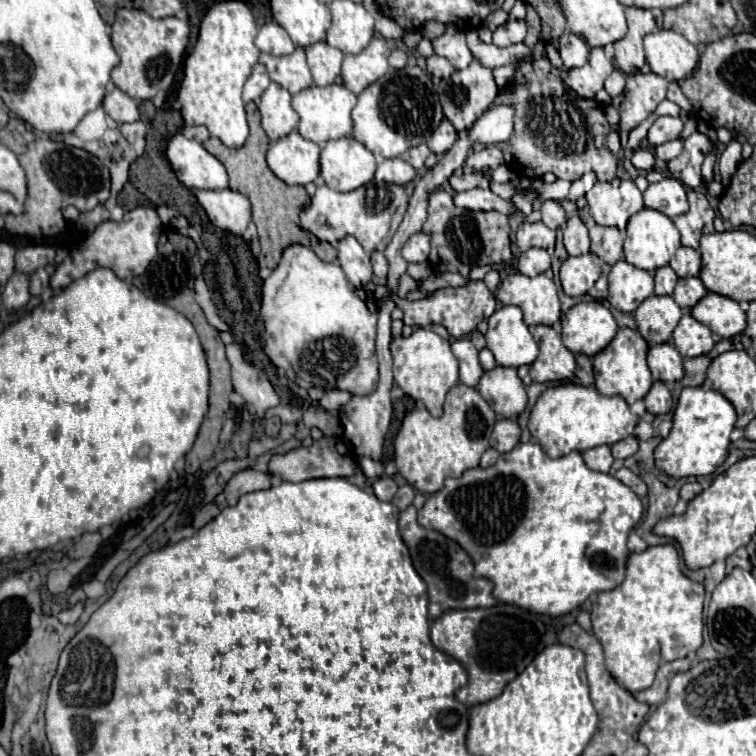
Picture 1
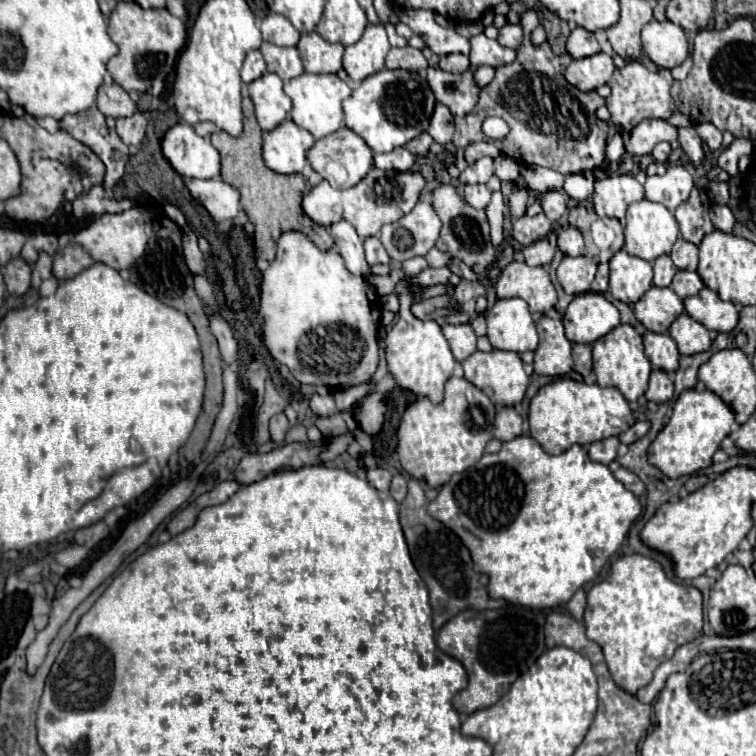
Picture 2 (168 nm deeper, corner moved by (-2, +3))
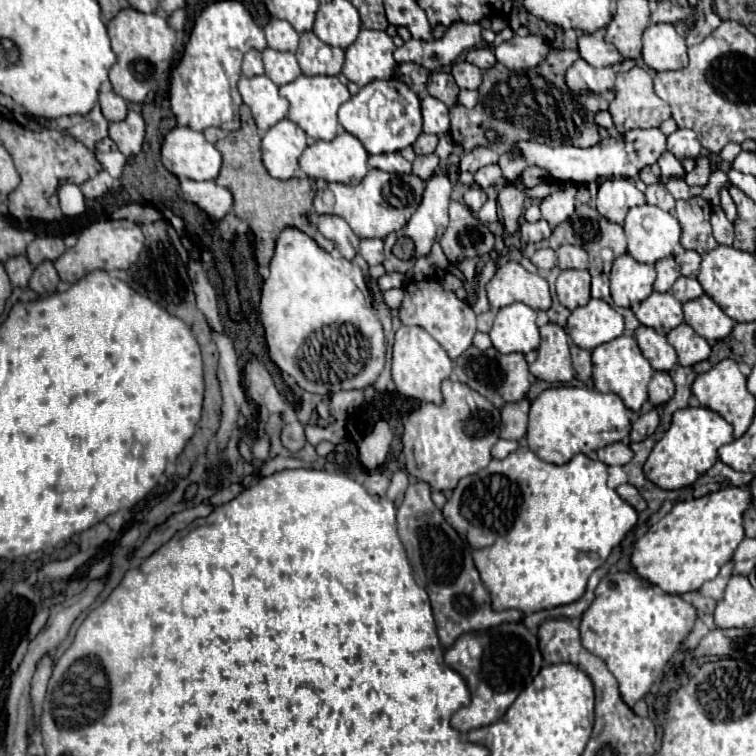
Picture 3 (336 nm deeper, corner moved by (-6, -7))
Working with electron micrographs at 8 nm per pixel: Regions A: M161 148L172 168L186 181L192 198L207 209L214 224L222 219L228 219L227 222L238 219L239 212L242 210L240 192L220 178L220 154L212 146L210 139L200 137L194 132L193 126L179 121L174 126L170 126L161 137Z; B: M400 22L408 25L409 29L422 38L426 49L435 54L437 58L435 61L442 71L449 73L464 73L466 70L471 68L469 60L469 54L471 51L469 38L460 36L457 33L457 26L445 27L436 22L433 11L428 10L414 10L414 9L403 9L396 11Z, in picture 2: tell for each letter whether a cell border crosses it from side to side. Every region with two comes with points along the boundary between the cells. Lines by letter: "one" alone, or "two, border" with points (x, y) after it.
A: two, border (219, 177), (191, 178), (186, 181)
B: two, border (468, 56), (463, 53), (448, 53), (437, 58)

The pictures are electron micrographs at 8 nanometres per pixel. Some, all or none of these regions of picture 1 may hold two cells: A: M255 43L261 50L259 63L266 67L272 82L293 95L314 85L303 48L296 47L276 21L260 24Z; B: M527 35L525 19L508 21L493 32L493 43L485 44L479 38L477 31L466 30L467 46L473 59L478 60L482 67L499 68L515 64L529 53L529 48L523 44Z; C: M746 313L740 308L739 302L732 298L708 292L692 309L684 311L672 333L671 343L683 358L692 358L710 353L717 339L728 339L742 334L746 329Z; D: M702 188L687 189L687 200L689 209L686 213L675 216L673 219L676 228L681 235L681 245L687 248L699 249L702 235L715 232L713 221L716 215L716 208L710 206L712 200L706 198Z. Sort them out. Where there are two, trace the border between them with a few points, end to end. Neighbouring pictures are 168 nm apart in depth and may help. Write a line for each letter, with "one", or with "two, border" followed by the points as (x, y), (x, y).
A: two, border (296, 49), (279, 55), (261, 53)
B: two, border (492, 43), (501, 47), (513, 43), (522, 43)
C: two, border (687, 311), (701, 321), (717, 338)
D: one

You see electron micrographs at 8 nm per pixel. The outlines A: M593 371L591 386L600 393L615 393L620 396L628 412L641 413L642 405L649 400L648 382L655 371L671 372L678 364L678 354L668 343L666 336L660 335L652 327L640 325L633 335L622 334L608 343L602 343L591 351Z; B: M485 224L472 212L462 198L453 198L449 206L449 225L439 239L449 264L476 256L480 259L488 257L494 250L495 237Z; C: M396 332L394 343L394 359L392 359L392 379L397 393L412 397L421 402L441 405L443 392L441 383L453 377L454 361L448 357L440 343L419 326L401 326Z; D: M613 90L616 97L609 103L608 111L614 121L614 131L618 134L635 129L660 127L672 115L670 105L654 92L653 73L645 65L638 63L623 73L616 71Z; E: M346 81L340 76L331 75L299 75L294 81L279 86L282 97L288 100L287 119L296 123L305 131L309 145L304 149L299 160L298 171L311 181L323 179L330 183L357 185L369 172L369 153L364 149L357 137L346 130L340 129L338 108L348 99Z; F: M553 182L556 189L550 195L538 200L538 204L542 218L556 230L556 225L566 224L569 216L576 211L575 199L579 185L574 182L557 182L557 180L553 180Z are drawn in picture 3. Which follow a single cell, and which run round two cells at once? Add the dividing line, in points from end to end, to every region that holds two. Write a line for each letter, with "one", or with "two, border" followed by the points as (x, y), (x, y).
A: two, border (633, 335), (639, 351), (655, 370)
B: one
C: one
D: one
E: two, border (340, 129), (330, 140), (322, 138), (308, 140)
F: one

